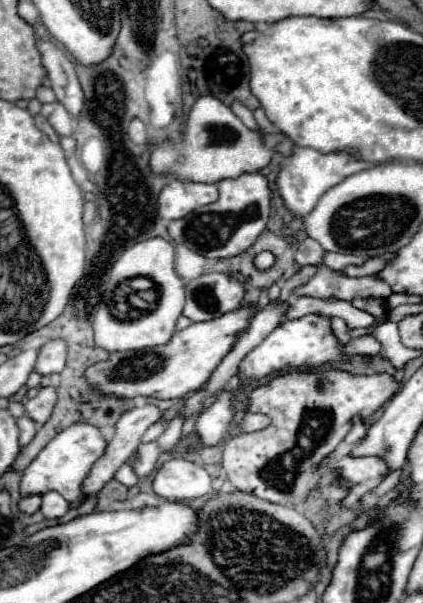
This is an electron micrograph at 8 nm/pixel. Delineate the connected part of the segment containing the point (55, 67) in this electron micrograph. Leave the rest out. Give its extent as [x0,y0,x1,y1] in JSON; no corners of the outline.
[37,41,85,117]

